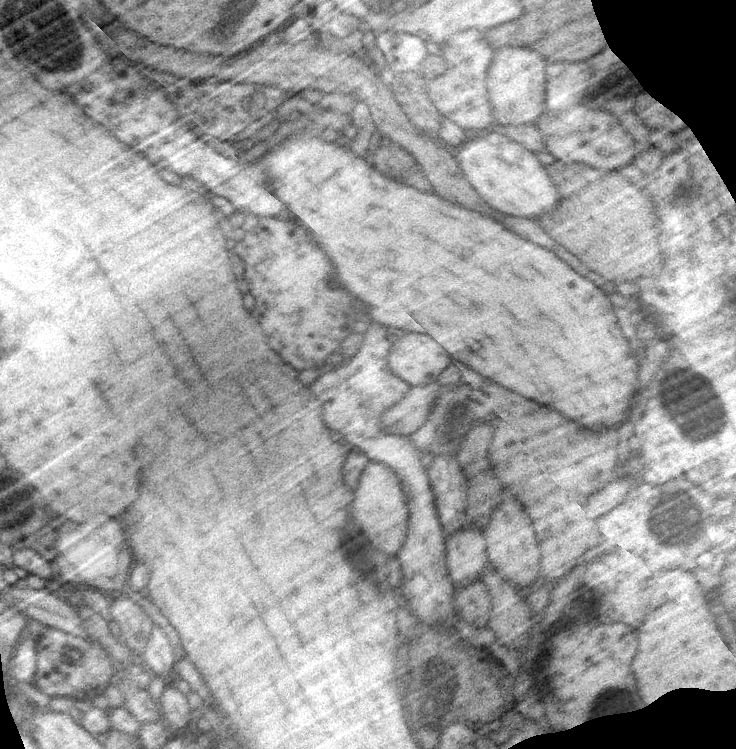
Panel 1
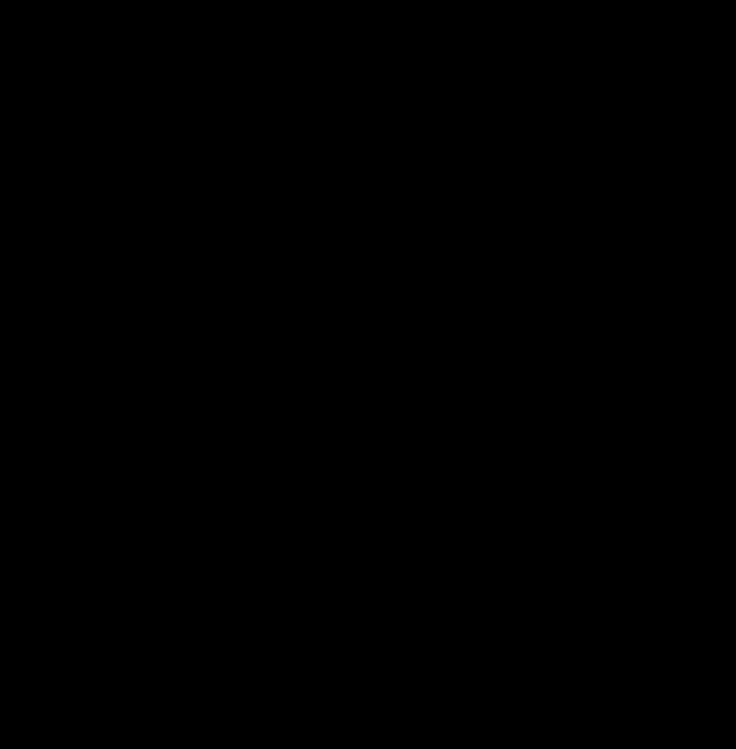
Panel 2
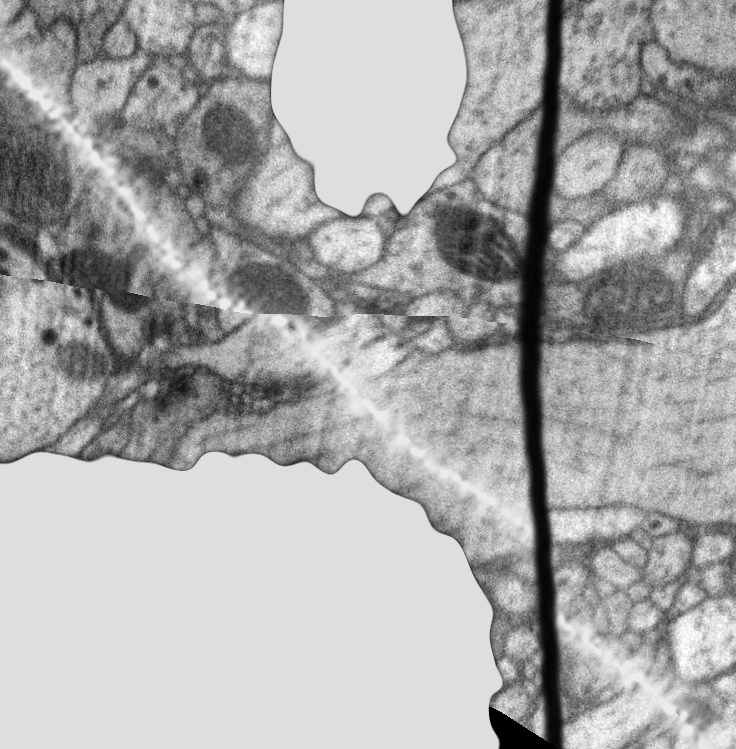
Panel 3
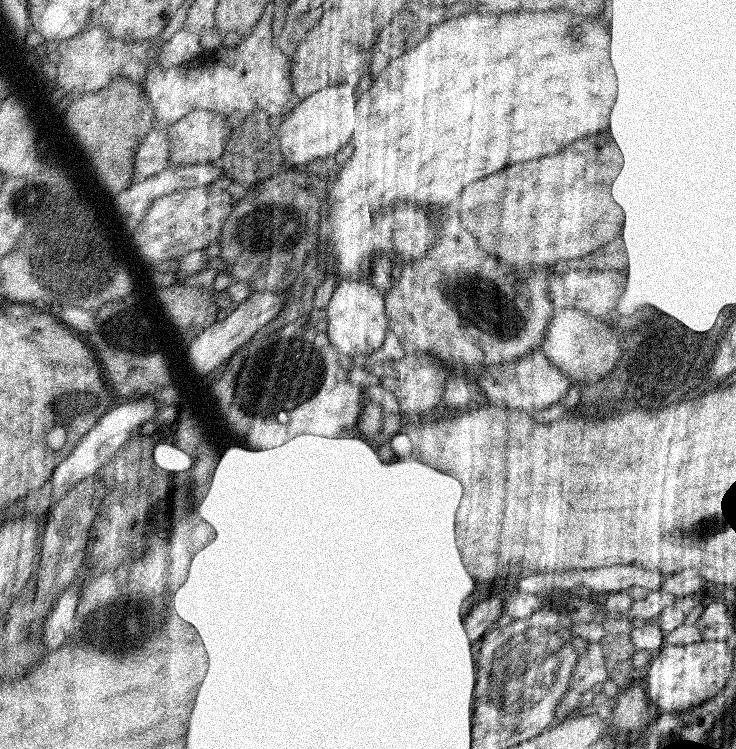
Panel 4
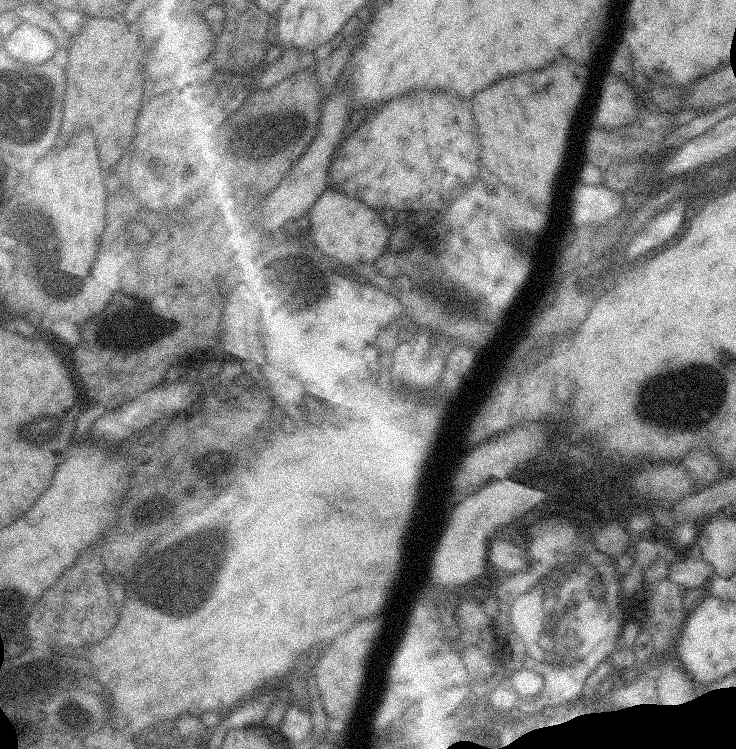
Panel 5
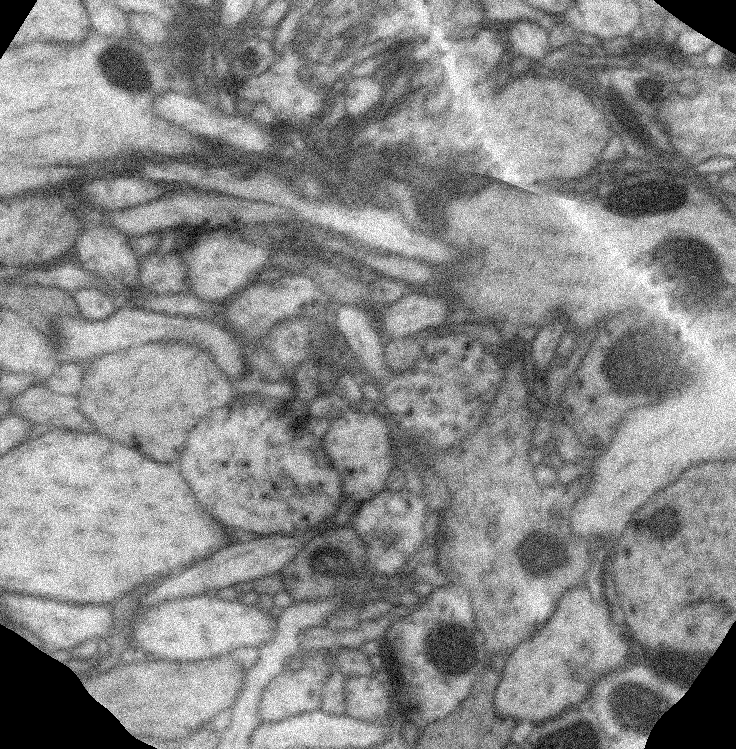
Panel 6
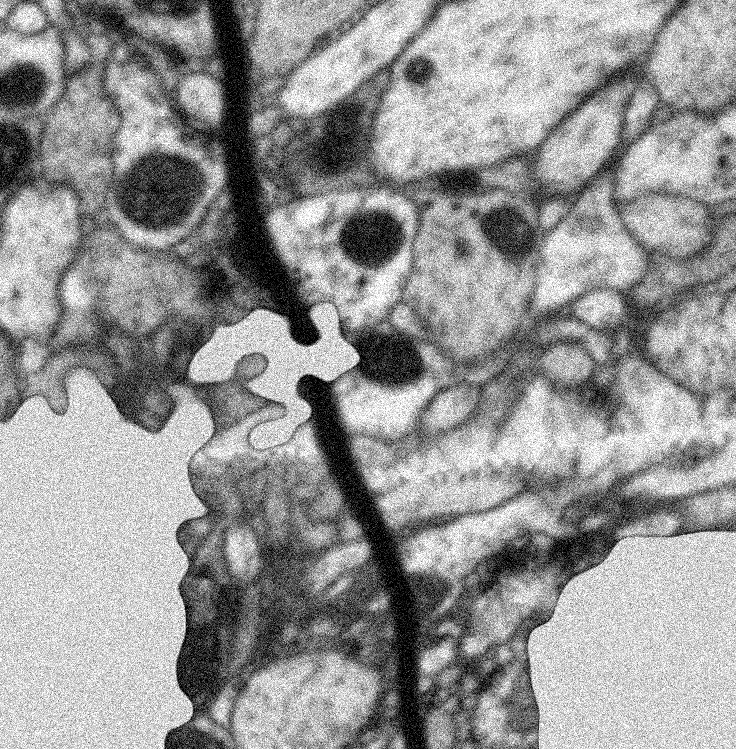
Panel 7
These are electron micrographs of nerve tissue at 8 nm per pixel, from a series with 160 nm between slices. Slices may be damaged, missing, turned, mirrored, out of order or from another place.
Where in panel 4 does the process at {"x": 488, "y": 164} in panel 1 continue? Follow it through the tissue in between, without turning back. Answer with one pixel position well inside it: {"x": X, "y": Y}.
{"x": 322, "y": 123}

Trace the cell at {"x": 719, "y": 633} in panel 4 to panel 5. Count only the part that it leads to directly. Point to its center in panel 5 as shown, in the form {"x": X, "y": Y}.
{"x": 722, "y": 544}

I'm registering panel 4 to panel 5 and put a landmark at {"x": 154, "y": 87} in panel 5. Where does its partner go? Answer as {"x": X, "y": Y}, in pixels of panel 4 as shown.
{"x": 159, "y": 163}

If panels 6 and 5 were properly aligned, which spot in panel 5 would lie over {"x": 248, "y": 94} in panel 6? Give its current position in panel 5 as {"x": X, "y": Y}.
{"x": 556, "y": 474}

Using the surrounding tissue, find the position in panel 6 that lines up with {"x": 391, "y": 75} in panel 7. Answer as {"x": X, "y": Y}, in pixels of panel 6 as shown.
{"x": 115, "y": 578}

